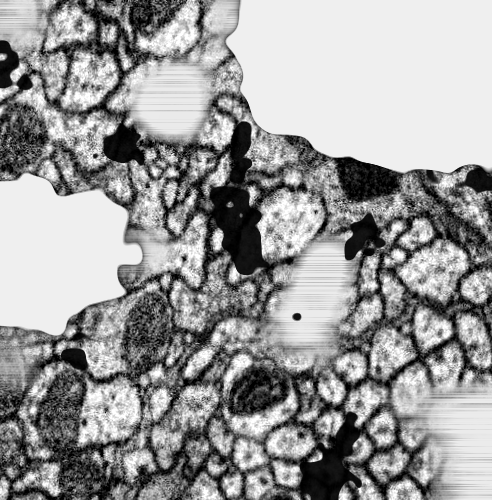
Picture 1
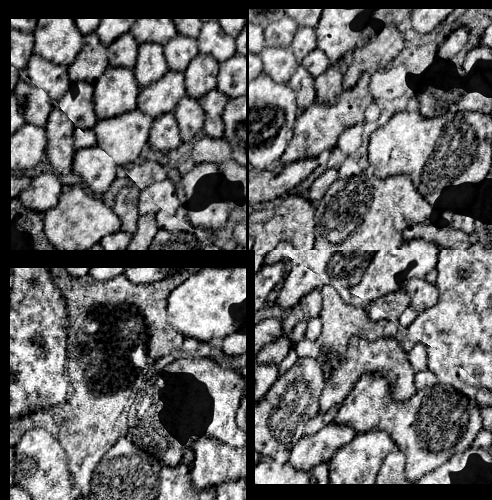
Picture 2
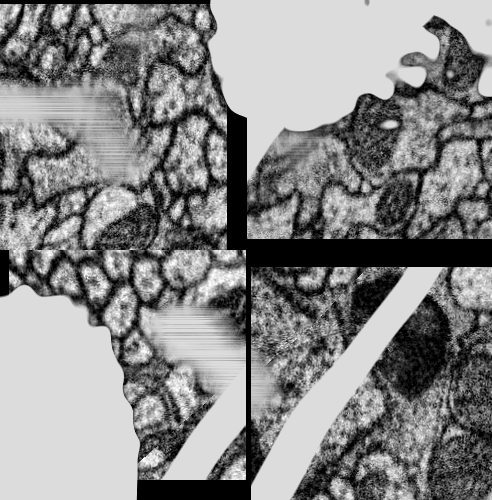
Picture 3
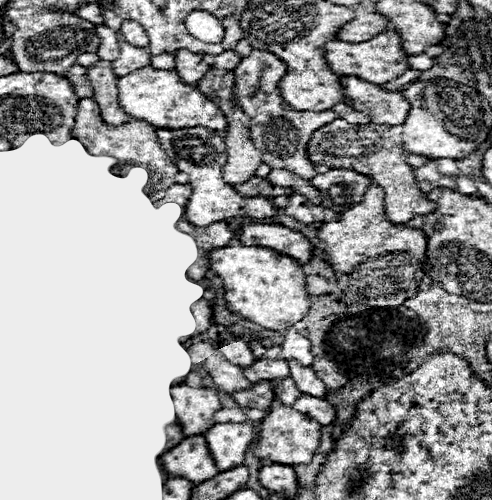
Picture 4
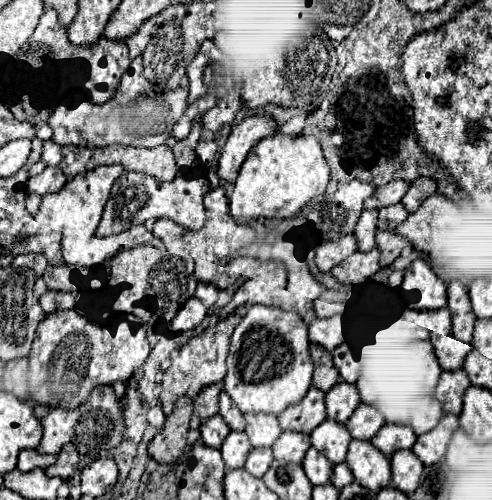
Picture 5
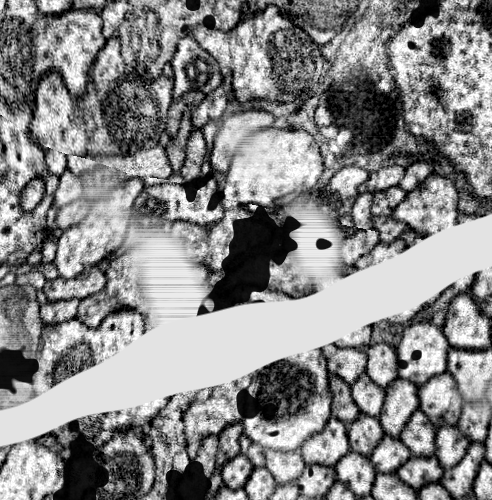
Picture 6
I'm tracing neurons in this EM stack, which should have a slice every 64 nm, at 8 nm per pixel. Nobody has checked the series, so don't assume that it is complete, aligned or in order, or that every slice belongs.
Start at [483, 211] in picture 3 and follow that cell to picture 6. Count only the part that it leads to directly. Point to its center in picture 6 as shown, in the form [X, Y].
[68, 217]

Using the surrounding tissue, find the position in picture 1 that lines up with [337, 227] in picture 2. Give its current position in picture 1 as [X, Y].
[150, 310]

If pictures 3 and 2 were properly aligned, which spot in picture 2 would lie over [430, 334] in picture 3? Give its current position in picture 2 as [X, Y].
[131, 345]

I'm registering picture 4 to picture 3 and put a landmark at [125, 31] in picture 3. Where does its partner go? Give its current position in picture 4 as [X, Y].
[252, 138]

